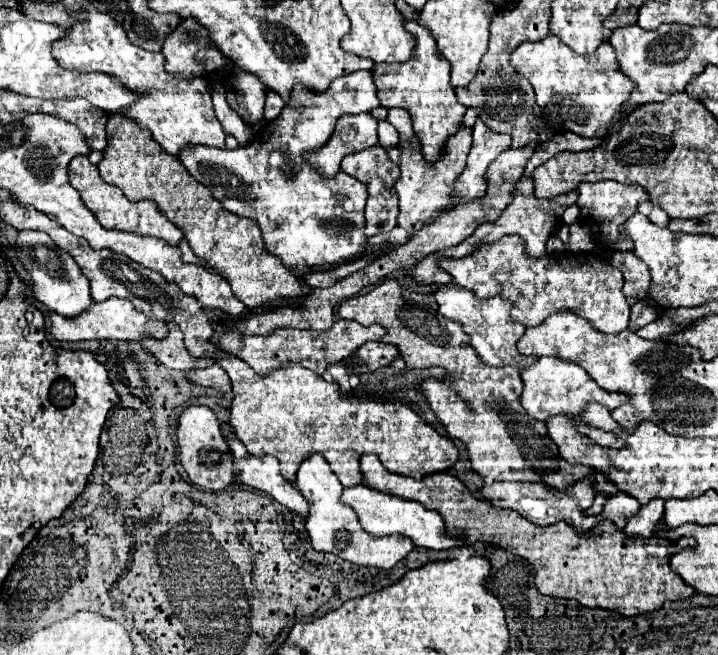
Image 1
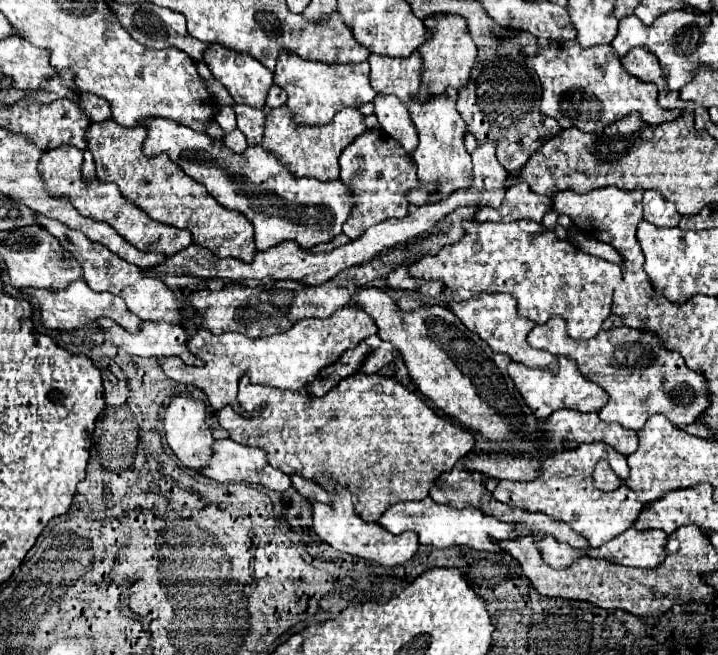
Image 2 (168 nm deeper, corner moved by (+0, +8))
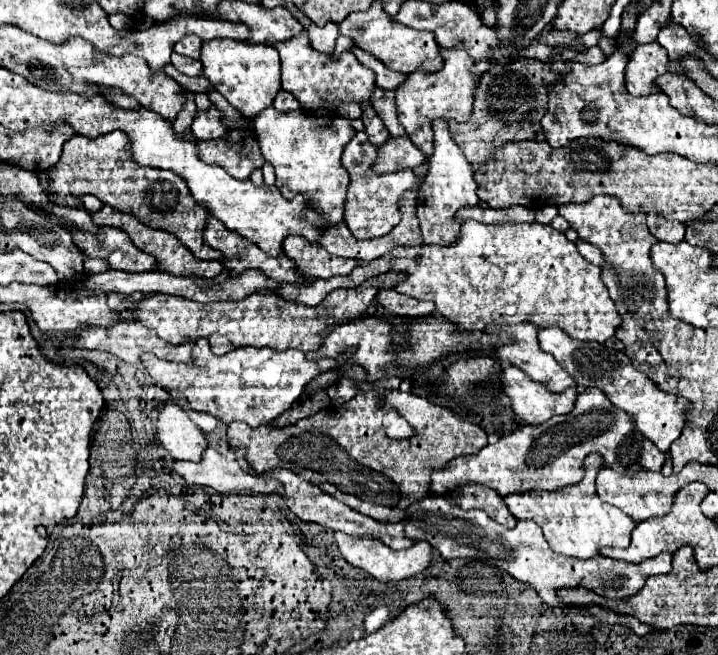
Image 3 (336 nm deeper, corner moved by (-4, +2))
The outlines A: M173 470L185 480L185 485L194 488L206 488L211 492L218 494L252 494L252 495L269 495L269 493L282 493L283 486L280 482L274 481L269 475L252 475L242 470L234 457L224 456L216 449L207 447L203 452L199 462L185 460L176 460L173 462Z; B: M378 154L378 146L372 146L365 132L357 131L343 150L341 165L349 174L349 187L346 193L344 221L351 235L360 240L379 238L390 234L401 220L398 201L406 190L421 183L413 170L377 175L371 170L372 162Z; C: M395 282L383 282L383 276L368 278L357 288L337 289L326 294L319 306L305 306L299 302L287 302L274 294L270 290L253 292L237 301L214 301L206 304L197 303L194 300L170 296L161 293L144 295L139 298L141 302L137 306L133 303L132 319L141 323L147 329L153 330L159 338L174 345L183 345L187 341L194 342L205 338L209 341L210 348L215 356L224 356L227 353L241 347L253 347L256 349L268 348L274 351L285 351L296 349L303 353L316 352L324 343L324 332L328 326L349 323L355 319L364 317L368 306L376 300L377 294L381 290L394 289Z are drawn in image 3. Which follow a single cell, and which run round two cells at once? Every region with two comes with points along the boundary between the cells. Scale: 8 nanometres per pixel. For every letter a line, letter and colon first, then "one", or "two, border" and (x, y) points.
A: one
B: one
C: one

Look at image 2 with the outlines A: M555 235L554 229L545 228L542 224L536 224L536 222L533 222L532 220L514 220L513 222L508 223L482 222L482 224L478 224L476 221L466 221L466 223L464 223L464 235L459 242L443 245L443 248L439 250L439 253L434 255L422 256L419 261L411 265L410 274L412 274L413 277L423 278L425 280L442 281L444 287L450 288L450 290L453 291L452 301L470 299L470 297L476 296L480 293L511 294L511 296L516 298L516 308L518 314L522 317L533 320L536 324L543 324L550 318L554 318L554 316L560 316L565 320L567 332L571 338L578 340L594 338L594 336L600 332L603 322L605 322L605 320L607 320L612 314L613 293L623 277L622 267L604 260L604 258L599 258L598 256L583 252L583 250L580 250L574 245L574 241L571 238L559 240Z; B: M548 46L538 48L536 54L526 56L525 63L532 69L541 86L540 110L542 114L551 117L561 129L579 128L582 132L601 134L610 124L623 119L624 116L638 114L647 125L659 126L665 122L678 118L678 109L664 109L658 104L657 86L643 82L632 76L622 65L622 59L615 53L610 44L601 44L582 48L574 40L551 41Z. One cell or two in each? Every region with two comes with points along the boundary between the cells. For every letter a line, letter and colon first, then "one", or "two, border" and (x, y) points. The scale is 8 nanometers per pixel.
A: one
B: one

